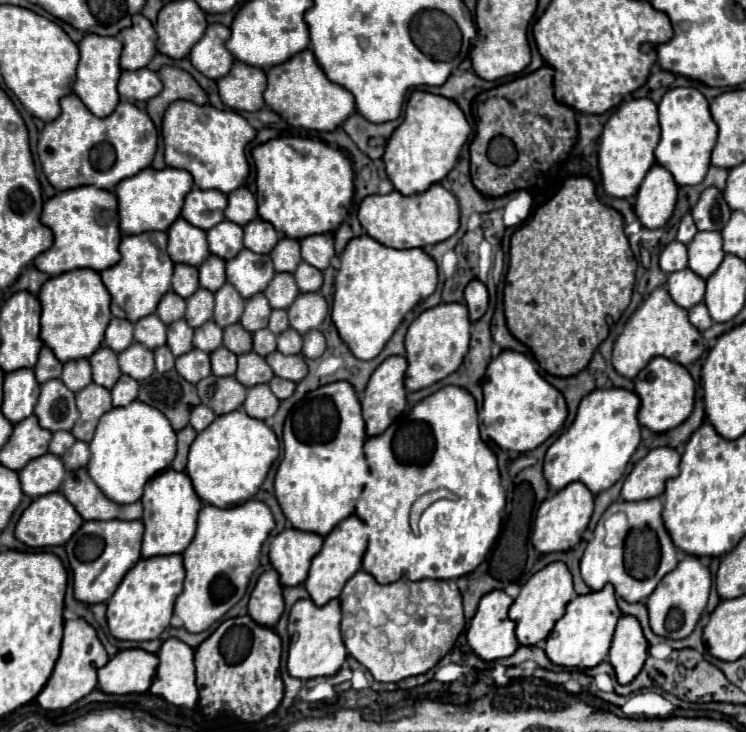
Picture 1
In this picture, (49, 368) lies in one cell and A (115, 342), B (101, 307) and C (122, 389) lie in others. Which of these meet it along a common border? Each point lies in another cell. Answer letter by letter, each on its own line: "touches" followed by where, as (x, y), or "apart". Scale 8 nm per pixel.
A: apart
B: touches (53, 353)
C: apart

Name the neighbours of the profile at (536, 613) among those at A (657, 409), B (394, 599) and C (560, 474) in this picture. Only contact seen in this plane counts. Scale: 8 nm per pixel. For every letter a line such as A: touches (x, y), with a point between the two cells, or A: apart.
A: apart
B: apart
C: apart

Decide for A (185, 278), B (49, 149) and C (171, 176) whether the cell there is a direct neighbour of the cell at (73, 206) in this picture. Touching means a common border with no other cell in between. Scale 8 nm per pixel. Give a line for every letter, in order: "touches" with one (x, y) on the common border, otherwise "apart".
A: apart
B: touches (87, 185)
C: touches (117, 213)

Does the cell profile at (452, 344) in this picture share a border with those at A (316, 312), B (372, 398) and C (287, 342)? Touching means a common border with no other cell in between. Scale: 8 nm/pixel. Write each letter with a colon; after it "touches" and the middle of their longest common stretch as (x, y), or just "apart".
A: apart
B: touches (404, 374)
C: apart

